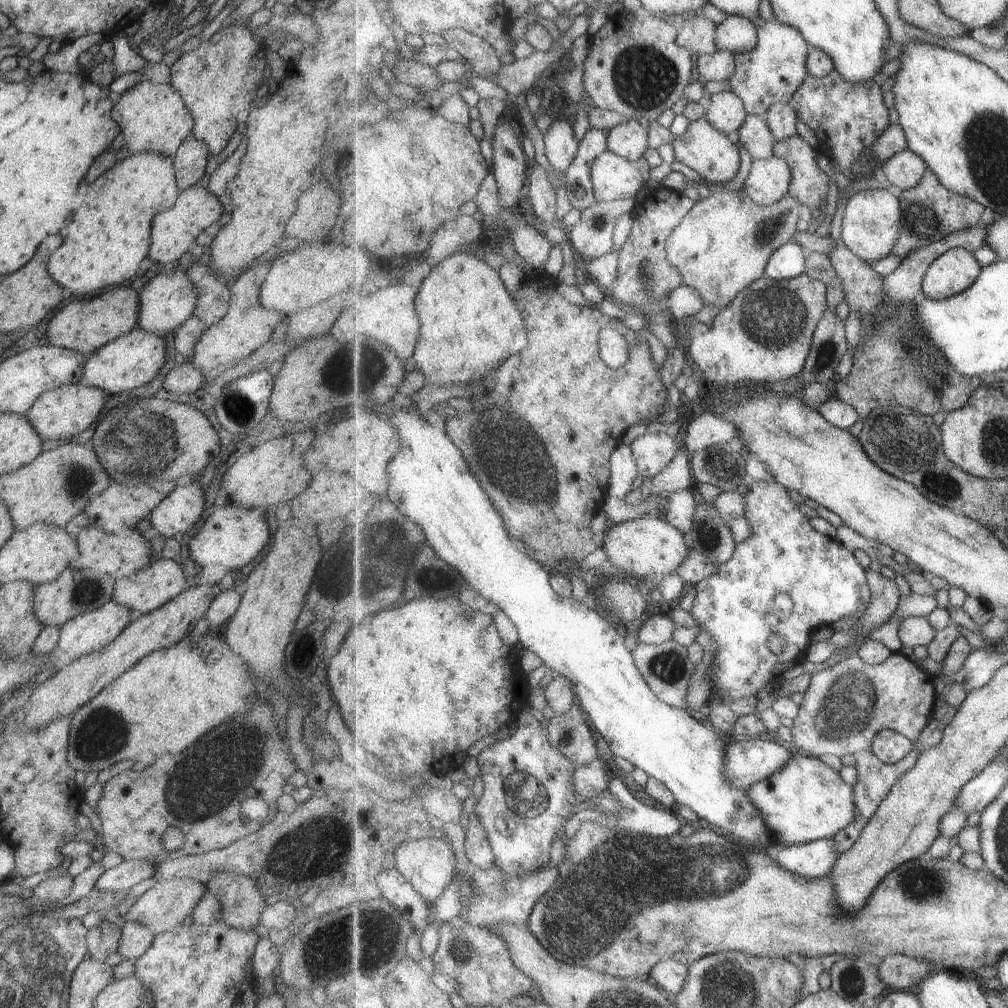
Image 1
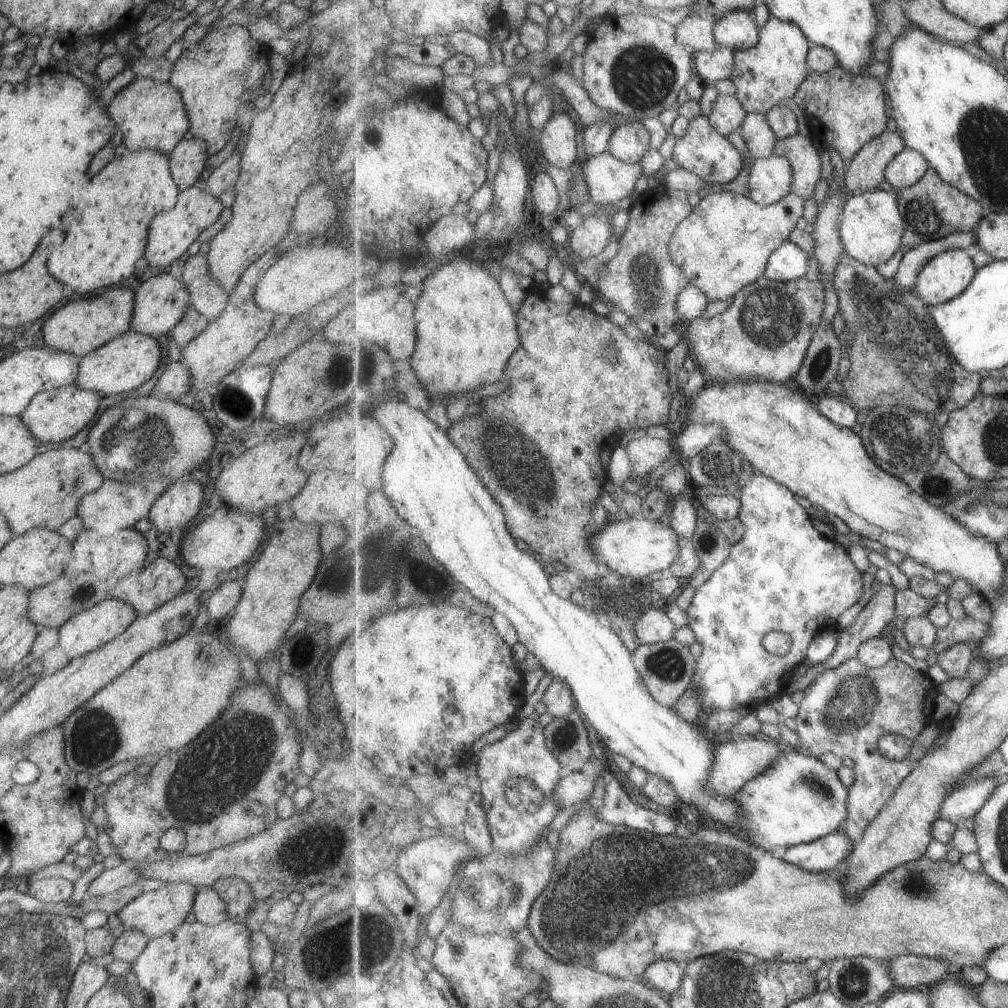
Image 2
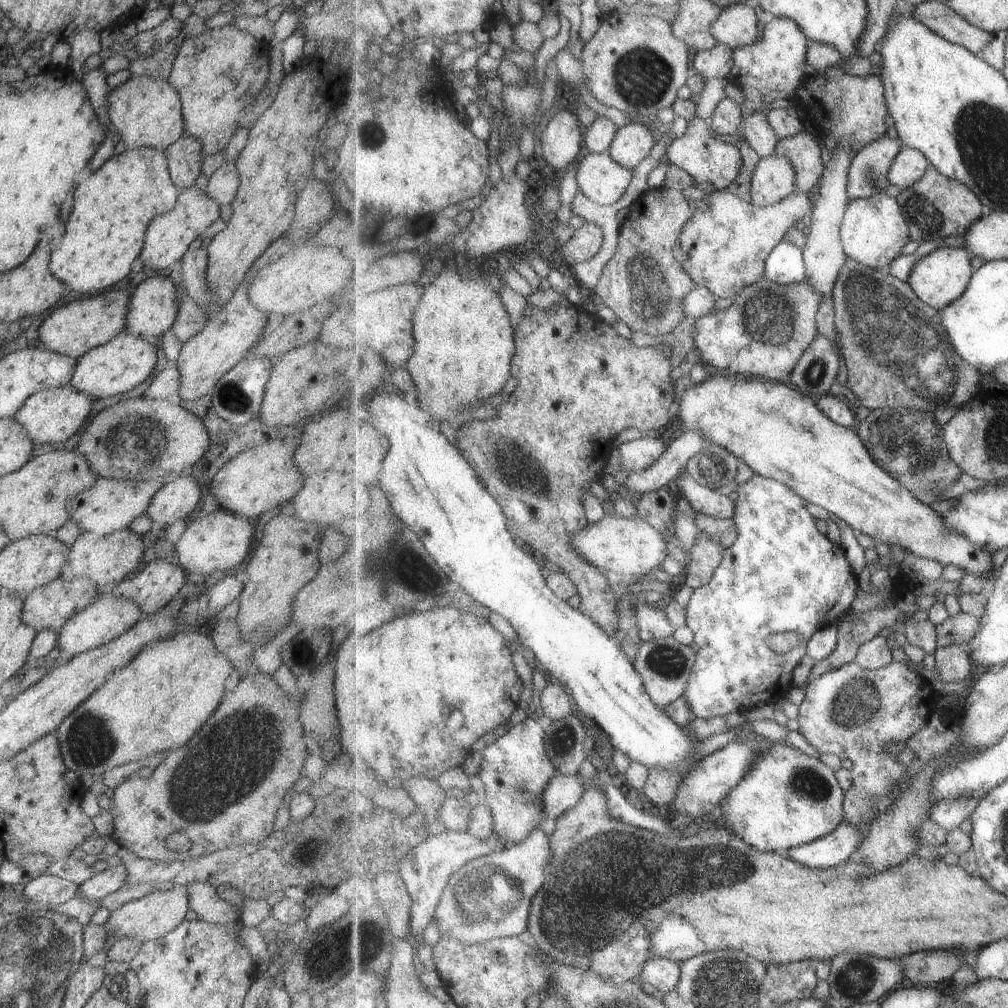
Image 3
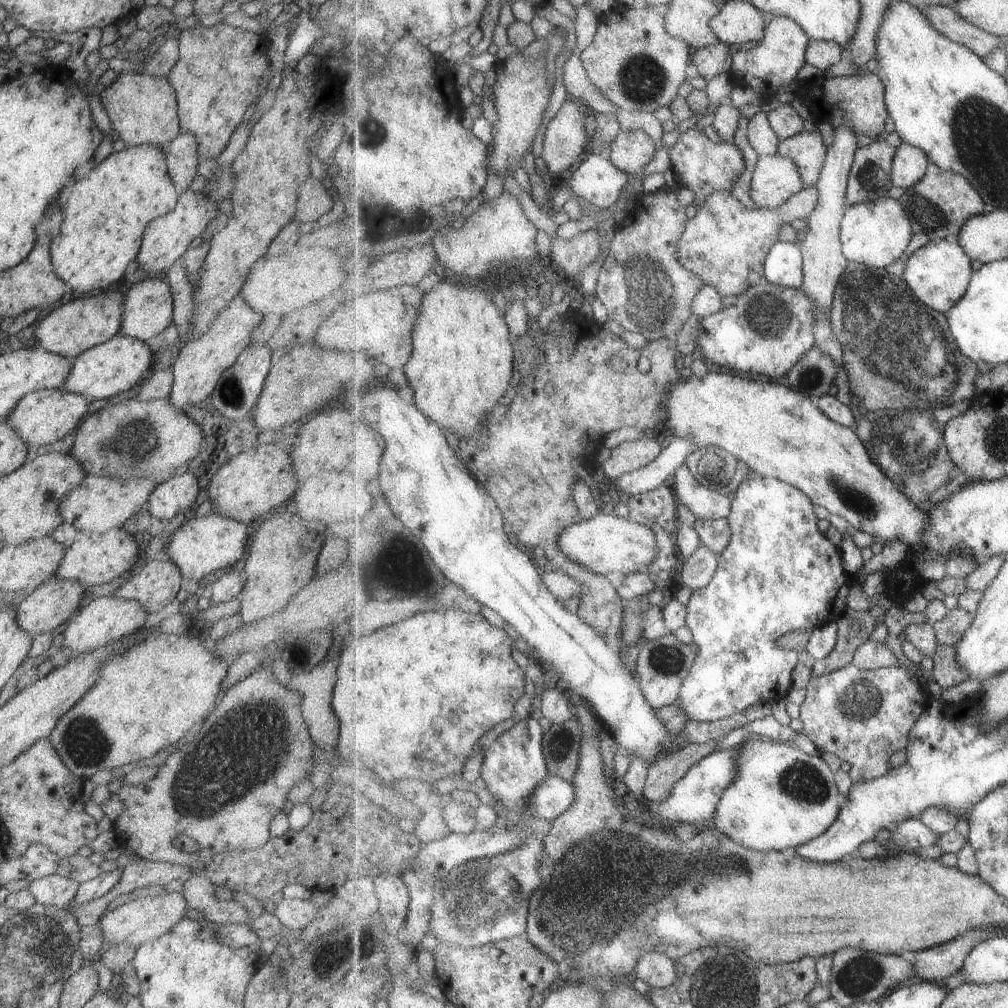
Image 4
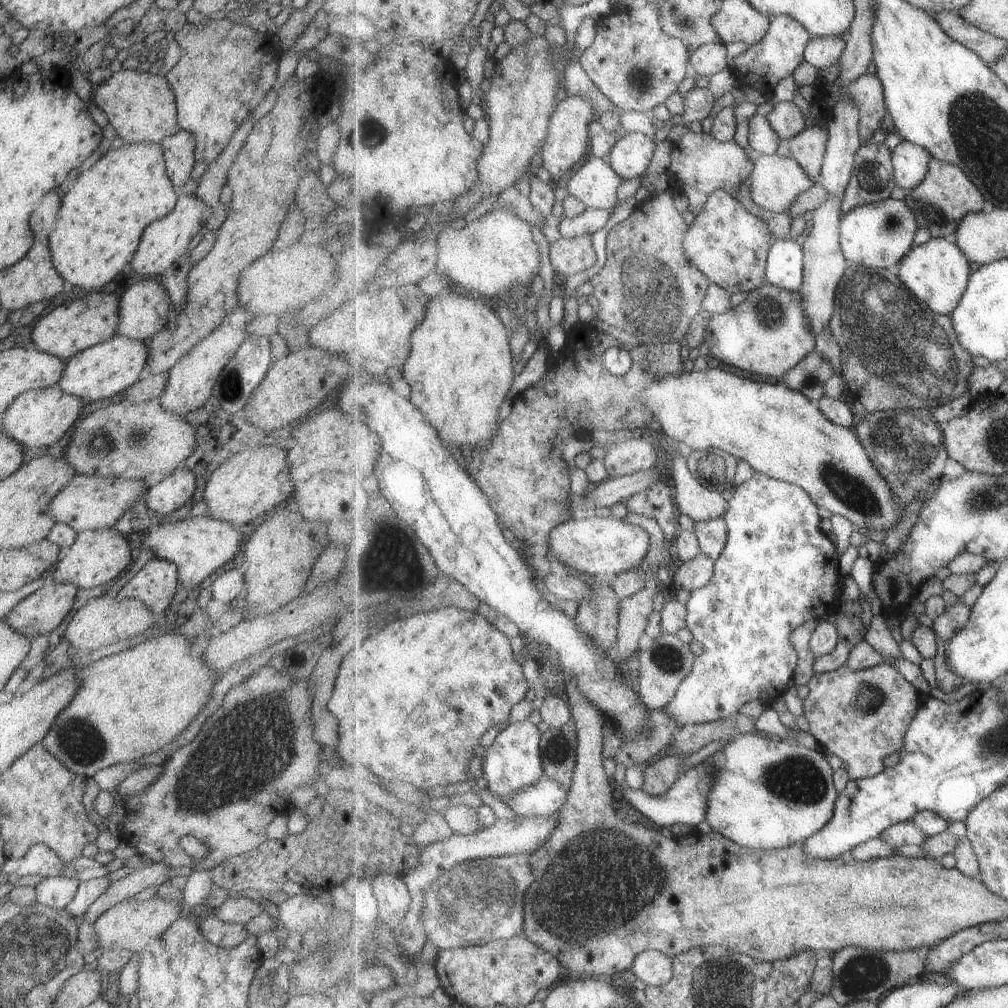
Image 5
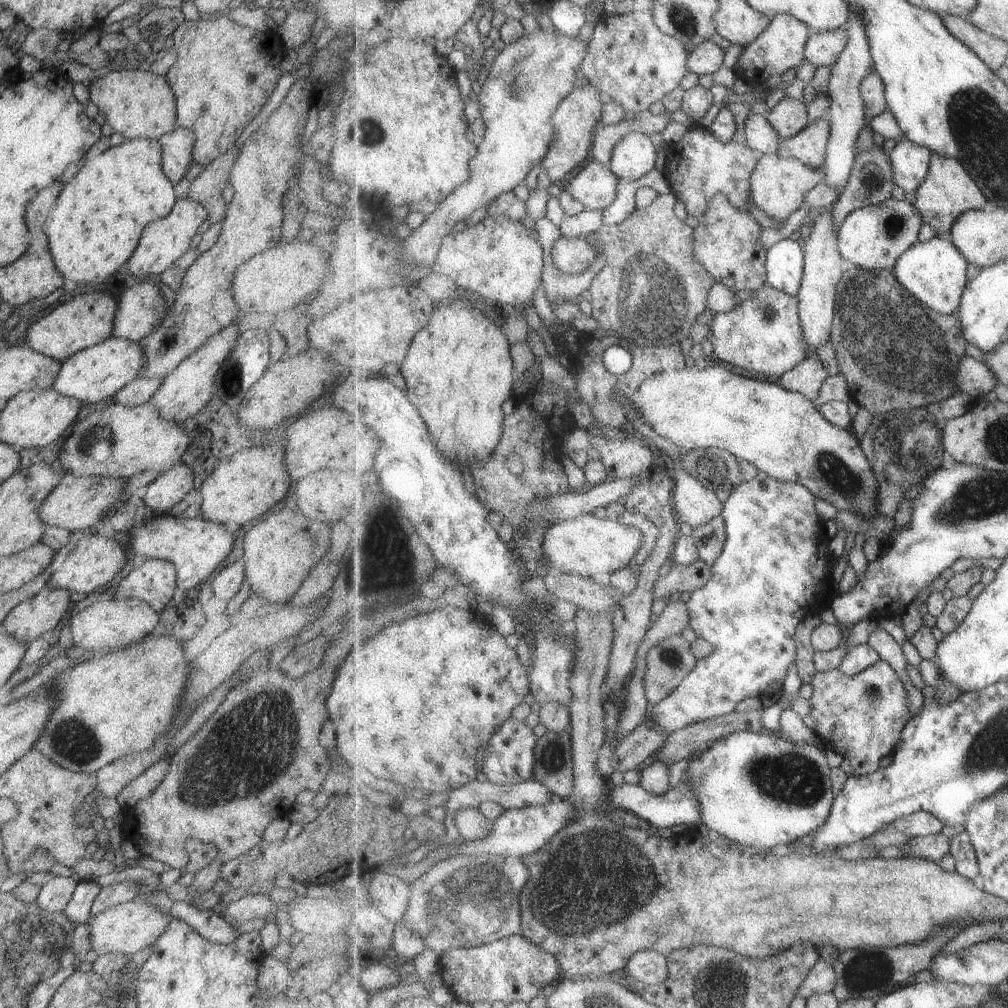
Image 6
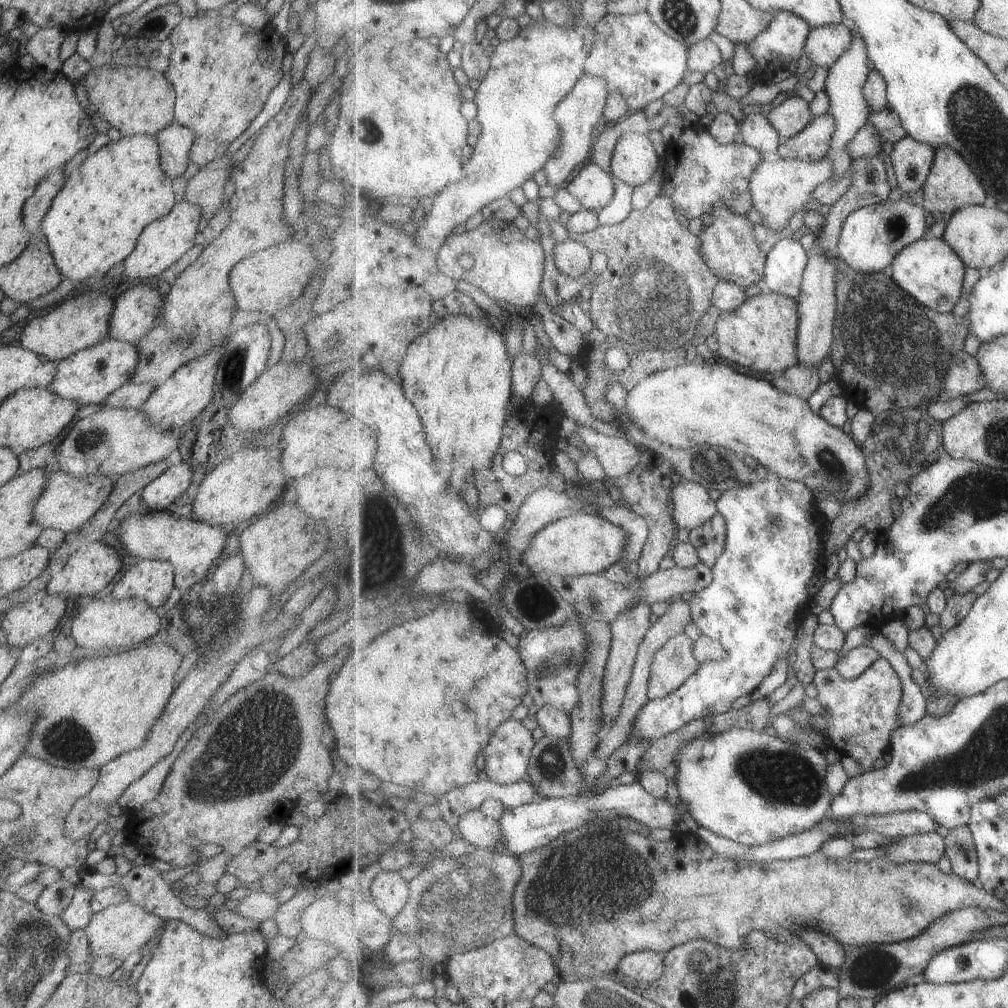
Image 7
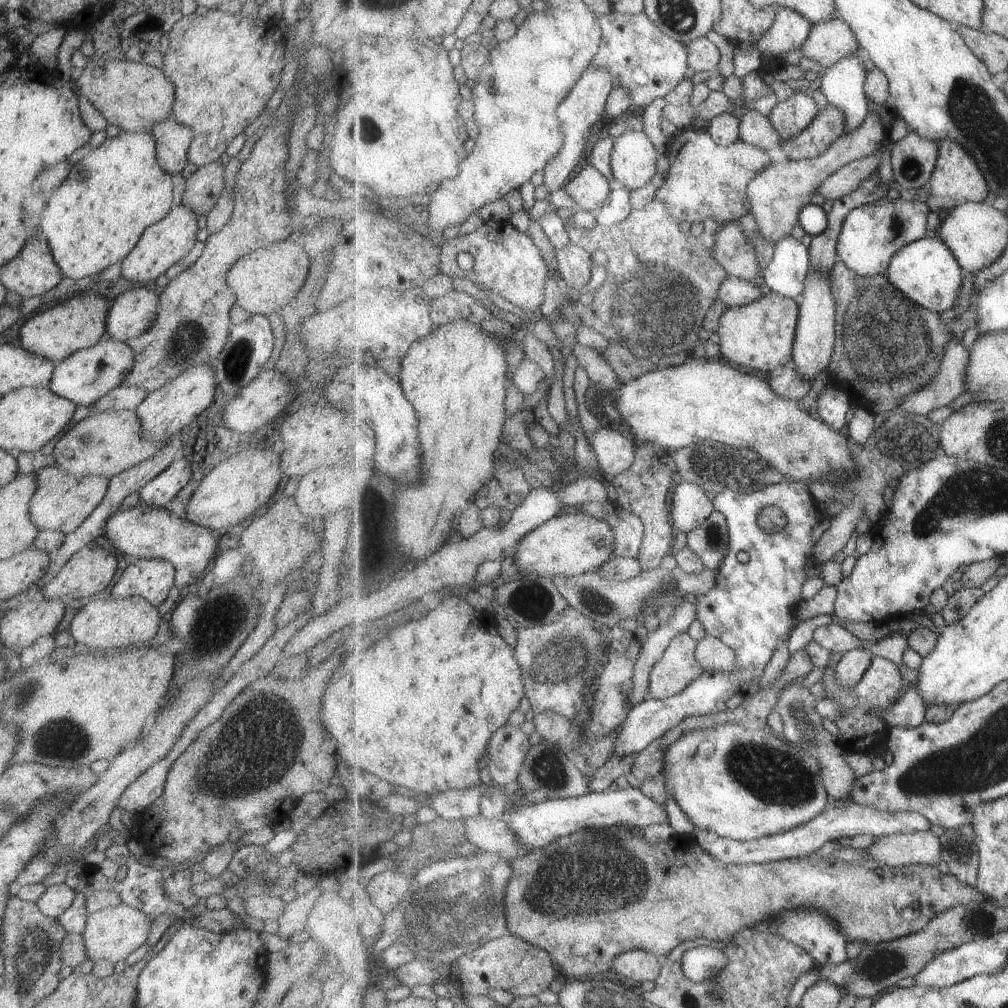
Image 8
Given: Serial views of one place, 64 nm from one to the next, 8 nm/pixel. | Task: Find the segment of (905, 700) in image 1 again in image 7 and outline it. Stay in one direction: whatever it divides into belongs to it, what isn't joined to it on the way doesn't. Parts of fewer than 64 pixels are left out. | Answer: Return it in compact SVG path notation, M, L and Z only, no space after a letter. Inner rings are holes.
M882 656L858 680L848 680L838 668L832 668L818 670L814 682L819 689L818 699L826 706L824 717L829 724L828 730L821 735L842 755L852 756L864 770L872 770L878 758L893 750L892 738L904 725L899 710L904 700L905 683L899 670Z

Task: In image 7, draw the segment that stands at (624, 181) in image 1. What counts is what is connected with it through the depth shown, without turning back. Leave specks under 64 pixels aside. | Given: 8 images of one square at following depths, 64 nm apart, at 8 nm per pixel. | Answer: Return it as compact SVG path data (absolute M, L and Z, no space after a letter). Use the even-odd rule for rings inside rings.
M589 161L566 187L582 201L586 209L600 211L614 200L617 187L612 175L613 173L606 172L600 164Z

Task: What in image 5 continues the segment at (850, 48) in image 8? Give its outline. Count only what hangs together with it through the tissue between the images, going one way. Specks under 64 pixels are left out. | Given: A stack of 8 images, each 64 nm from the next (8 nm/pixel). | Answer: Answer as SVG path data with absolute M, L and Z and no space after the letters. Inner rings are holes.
M818 36L808 45L806 61L818 69L839 64L847 49L848 37Z

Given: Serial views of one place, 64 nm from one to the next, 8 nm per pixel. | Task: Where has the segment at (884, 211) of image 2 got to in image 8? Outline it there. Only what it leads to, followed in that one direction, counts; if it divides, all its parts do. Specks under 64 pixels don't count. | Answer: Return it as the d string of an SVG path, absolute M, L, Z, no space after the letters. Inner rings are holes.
M884 198L851 211L839 240L839 260L863 277L888 273L896 252L928 236L928 216L932 206L927 201Z

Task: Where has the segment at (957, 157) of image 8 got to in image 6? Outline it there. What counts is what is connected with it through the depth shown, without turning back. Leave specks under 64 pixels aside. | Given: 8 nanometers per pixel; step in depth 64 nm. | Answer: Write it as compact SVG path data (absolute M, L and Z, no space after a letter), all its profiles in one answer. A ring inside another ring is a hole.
M935 153L932 159L931 174L926 182L915 192L917 200L915 205L924 214L925 224L936 228L938 235L950 235L956 220L968 210L986 208L989 198L979 182L968 172L963 161L952 156L942 156Z

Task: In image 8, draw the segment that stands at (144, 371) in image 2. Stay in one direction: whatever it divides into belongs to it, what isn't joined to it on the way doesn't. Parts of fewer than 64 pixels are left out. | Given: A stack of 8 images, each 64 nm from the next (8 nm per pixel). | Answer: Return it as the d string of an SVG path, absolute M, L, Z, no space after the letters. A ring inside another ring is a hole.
M105 334L98 344L77 350L57 363L48 387L54 394L67 398L78 406L93 406L106 392L122 385L124 378L132 372L133 364L132 348L125 342L112 340Z

